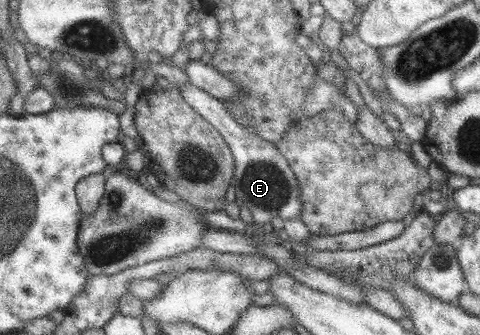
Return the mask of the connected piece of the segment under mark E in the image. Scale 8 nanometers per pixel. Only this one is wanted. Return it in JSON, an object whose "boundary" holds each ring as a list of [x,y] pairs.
{"boundary":[[[190,83],[177,88],[187,104],[212,125],[227,143],[234,159],[231,185],[235,189],[235,197],[238,197],[242,205],[250,212],[252,221],[262,223],[267,228],[269,222],[275,217],[279,217],[282,221],[299,219],[300,209],[302,209],[300,190],[298,190],[293,171],[284,156],[280,155],[279,149],[273,143],[264,141],[264,138],[252,133],[248,128],[240,126],[230,116],[220,99],[209,97]]]}

